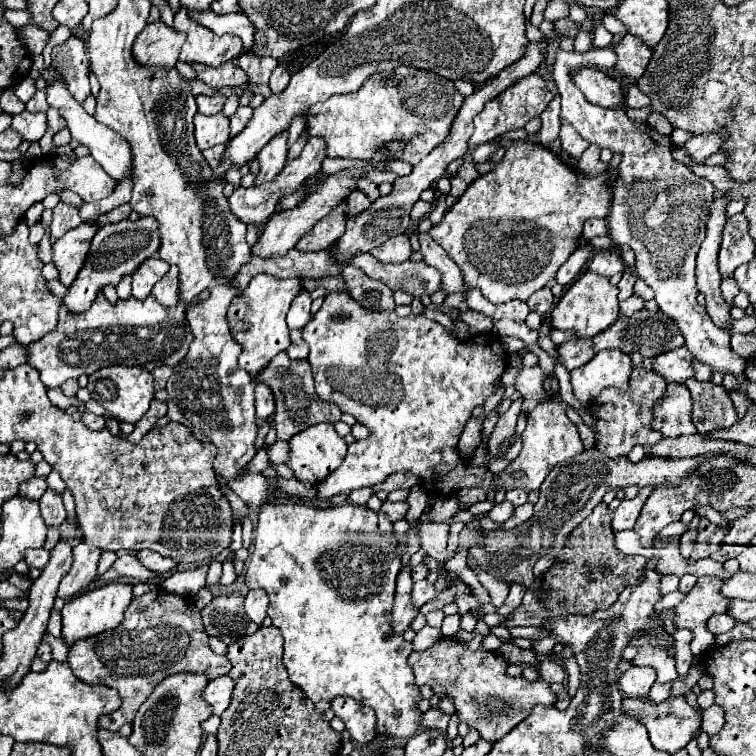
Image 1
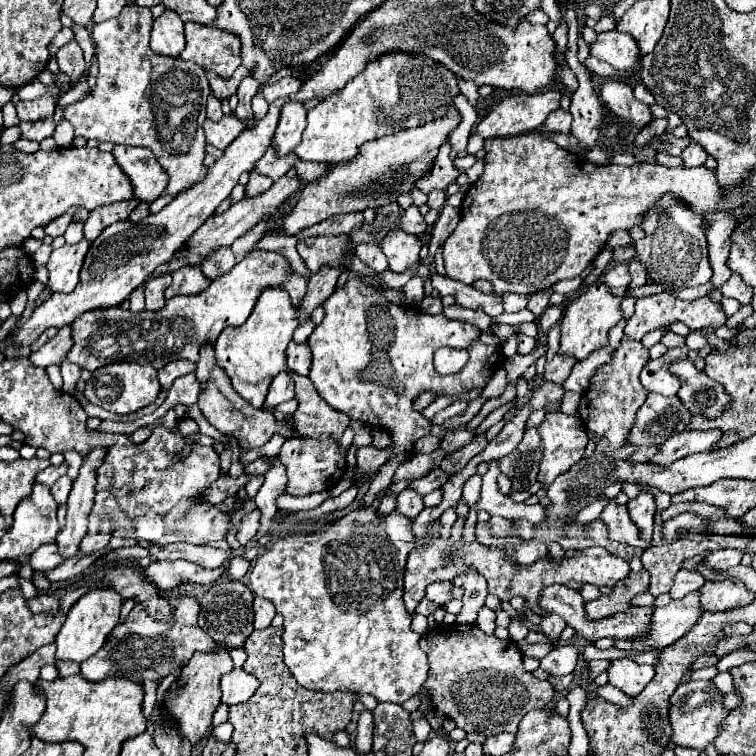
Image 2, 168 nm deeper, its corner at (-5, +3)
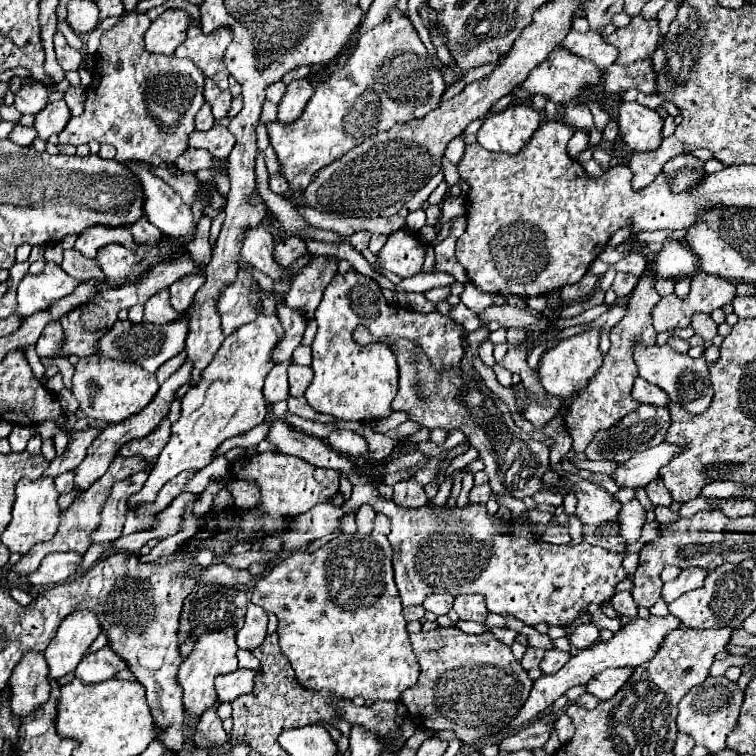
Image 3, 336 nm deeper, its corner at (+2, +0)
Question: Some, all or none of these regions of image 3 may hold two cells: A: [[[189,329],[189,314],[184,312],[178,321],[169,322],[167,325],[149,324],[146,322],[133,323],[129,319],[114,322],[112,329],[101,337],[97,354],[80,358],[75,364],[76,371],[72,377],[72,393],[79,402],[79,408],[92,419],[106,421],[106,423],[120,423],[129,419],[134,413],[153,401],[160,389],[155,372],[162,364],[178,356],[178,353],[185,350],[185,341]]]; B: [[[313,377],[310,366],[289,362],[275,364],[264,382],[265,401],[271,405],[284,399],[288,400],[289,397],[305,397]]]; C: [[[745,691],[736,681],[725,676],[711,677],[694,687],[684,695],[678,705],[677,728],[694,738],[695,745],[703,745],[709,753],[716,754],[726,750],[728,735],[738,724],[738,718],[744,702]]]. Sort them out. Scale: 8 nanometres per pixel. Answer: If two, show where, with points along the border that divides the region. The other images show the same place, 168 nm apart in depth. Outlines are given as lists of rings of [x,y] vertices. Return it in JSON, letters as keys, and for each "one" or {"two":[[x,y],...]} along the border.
{"A":{"two":[[96,355],[121,360],[132,360],[147,371],[154,373]]},"B":{"two":[[290,363],[287,370],[289,396]]},"C":"one"}

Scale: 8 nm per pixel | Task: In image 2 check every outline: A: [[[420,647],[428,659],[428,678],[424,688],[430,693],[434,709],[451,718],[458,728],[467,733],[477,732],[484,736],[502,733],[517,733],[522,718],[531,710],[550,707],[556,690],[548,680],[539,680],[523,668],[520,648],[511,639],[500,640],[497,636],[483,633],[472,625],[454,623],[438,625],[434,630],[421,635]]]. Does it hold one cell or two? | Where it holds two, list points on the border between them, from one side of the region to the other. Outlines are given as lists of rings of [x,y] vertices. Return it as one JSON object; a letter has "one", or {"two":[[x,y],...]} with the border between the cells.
{"A":"one"}

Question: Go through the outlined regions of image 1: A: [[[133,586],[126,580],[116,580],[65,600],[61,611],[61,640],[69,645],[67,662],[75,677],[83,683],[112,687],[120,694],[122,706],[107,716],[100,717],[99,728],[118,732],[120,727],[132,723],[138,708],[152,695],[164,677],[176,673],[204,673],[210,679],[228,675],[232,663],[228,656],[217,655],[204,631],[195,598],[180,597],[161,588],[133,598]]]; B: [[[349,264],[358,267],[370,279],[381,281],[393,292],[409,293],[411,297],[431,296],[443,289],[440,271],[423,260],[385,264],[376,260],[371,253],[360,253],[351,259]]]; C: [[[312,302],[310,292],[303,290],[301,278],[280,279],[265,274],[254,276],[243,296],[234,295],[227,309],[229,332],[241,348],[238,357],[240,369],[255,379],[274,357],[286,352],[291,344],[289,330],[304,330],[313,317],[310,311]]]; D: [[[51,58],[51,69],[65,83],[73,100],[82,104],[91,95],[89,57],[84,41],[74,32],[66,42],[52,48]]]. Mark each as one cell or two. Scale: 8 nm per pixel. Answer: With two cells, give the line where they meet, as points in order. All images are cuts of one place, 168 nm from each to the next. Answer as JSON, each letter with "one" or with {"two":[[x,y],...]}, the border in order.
{"A":{"two":[[132,597],[124,610],[122,620],[114,628],[87,639],[79,639],[69,646]]},"B":"one","C":{"two":[[302,290],[289,304],[286,314],[286,324],[289,329]]},"D":"one"}

